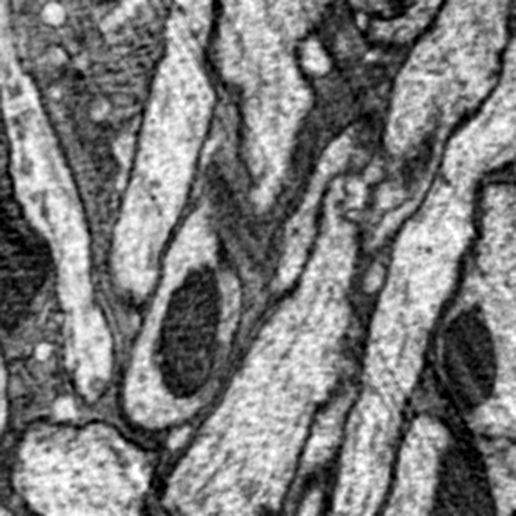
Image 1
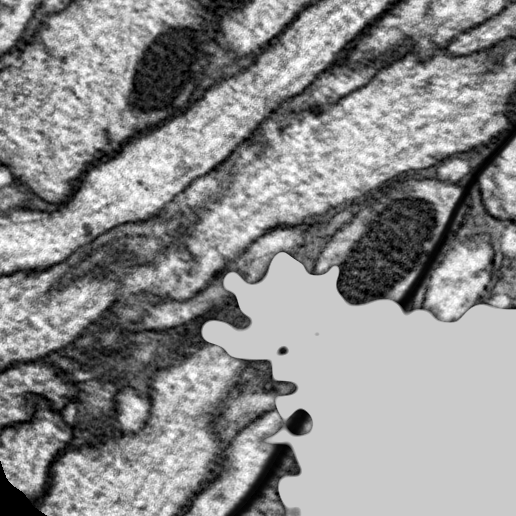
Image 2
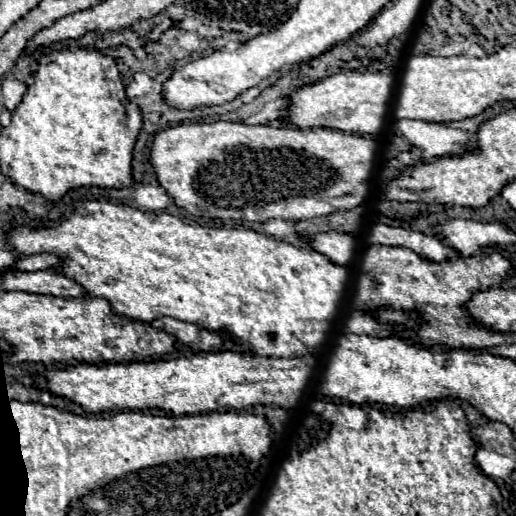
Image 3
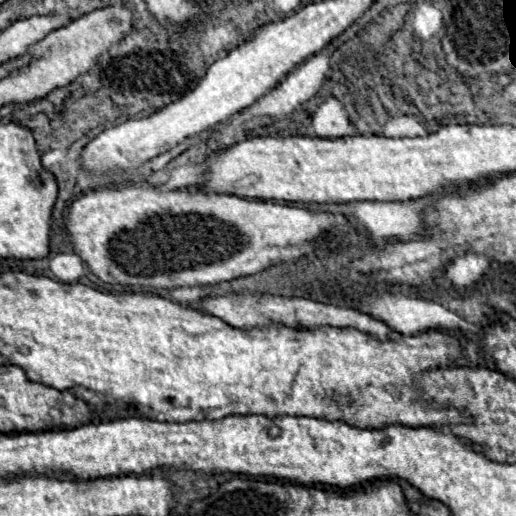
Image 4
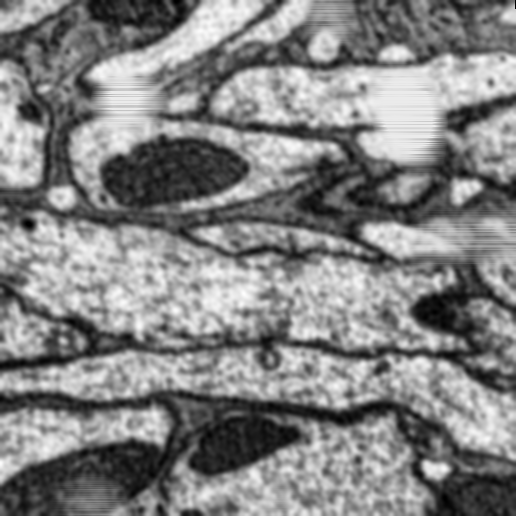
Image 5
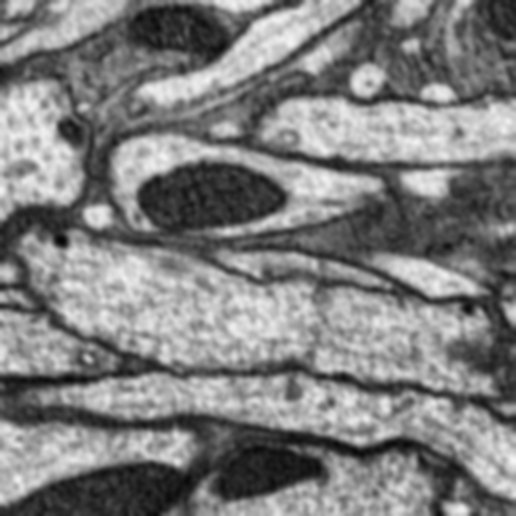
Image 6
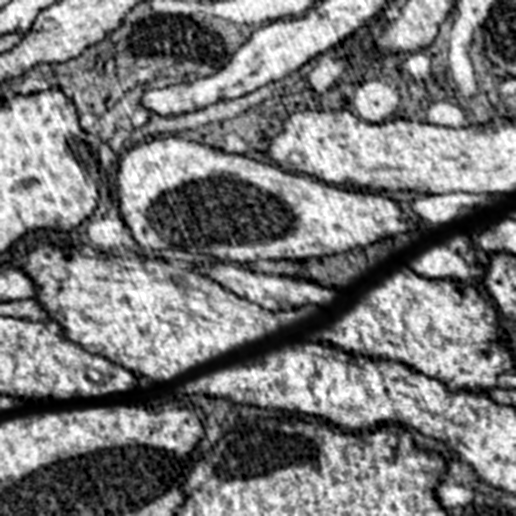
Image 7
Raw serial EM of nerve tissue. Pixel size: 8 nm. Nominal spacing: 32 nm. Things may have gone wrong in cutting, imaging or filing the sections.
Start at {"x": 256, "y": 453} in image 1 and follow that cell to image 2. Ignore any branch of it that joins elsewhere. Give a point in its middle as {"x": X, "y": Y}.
{"x": 414, "y": 113}

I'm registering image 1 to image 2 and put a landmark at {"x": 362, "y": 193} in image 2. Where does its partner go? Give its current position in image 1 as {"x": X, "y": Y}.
{"x": 238, "y": 366}

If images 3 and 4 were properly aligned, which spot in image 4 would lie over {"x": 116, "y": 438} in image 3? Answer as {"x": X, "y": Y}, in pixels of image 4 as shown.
{"x": 23, "y": 505}

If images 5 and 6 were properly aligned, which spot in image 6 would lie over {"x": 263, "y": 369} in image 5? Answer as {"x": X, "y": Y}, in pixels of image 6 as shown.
{"x": 287, "y": 400}

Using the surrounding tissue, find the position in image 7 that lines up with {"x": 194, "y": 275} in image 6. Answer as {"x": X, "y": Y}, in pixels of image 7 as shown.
{"x": 202, "y": 295}

